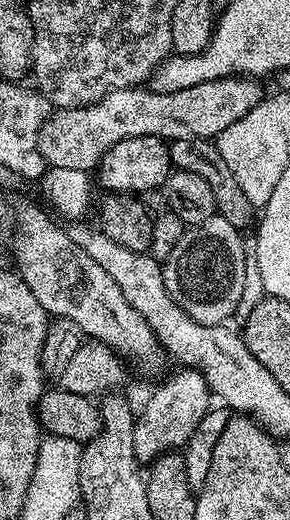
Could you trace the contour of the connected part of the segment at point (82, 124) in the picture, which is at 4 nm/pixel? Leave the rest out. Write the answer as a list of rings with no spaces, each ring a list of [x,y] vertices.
[[[236,76],[197,84],[193,88],[181,88],[181,92],[153,92],[150,88],[114,90],[89,106],[74,106],[68,110],[56,109],[40,128],[40,154],[48,167],[77,168],[90,172],[98,167],[99,161],[103,159],[105,152],[109,152],[109,148],[113,148],[113,144],[129,140],[133,136],[157,136],[171,142],[190,138],[214,140],[221,132],[225,132],[225,128],[229,128],[229,124],[237,124],[241,116],[257,108],[257,104],[265,97],[263,84],[250,76]]]

